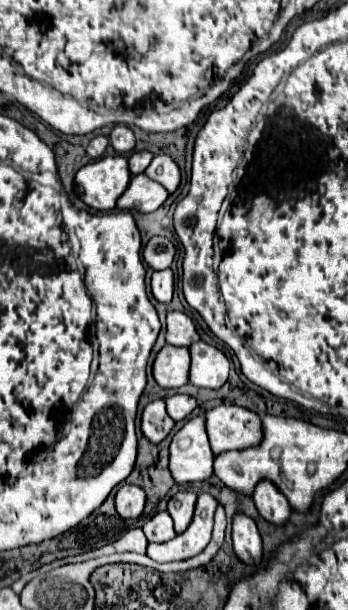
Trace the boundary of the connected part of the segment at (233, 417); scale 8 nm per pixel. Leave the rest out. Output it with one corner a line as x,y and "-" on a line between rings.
216,406
206,412
206,430
214,454
254,448
262,440
262,418
242,406

